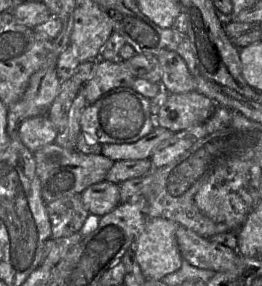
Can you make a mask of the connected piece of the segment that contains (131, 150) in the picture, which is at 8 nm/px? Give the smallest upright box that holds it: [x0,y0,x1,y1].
[101,126,174,161]

